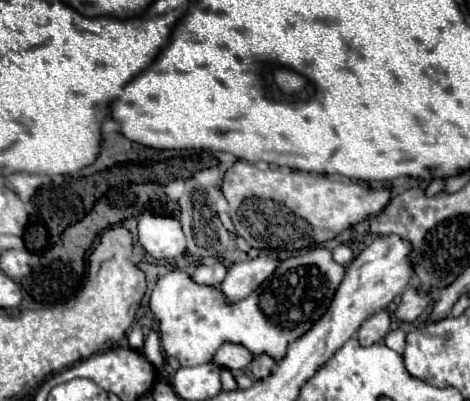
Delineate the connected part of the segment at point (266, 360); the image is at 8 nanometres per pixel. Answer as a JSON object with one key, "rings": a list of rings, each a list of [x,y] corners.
{"rings":[[[259,355],[253,359],[251,363],[251,373],[253,373],[253,379],[265,379],[271,375],[273,371],[273,365],[275,361],[269,357],[269,355]]]}

